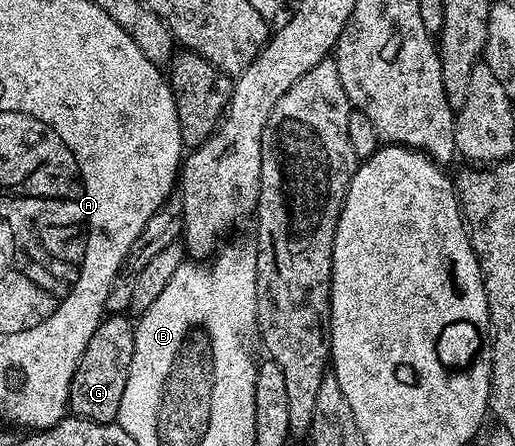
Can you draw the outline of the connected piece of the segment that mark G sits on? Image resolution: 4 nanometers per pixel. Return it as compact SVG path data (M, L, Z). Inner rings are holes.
M127 313L108 314L94 328L94 336L90 336L90 344L86 344L70 384L68 408L75 417L91 422L116 422L122 392L126 392L126 376L130 376L130 360L134 360L135 335L133 319Z

